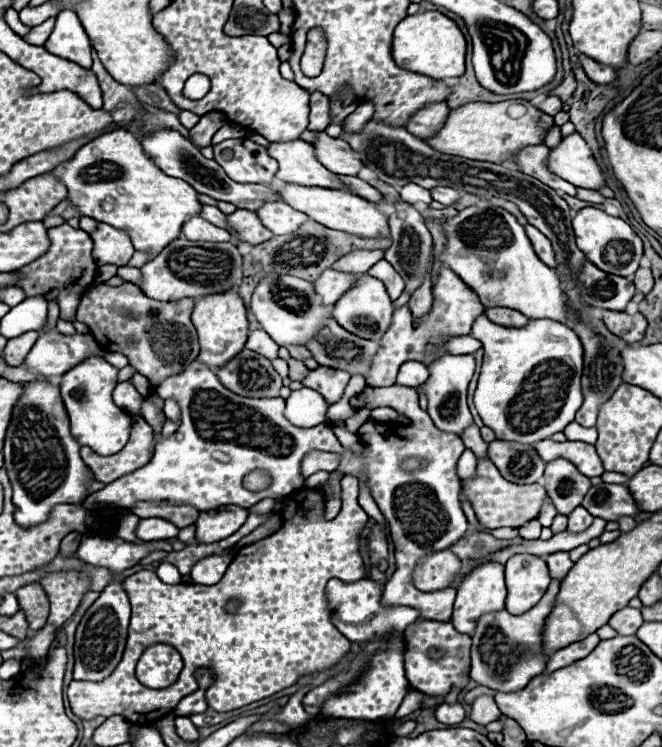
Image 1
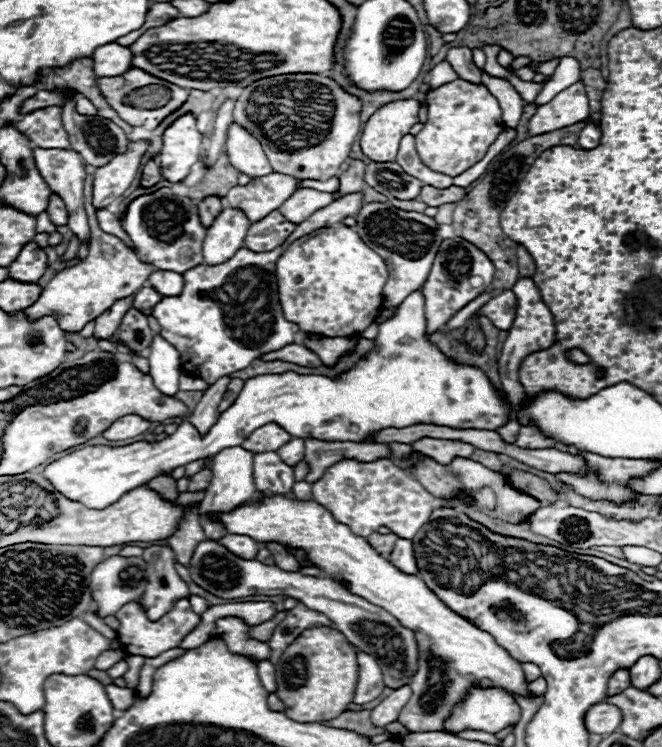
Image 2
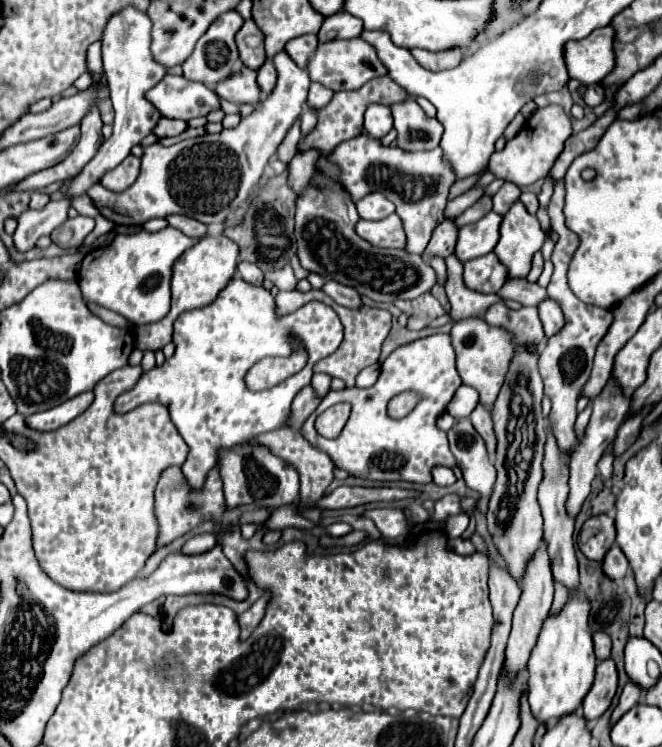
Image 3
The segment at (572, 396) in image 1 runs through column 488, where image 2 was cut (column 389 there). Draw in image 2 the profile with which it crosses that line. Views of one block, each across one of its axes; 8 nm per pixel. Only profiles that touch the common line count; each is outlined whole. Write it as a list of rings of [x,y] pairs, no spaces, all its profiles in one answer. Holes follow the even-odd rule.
[[[422,290],[410,294],[398,308],[392,320],[386,320],[378,326],[378,336],[374,340],[374,348],[360,358],[356,366],[348,372],[342,372],[336,378],[328,378],[322,374],[296,374],[296,372],[282,372],[282,374],[262,374],[246,380],[240,396],[236,402],[220,414],[218,424],[214,430],[208,432],[206,438],[200,438],[196,428],[188,422],[182,422],[176,432],[162,442],[134,442],[128,446],[86,446],[76,450],[68,456],[62,456],[44,468],[44,478],[68,500],[82,502],[88,508],[106,508],[122,494],[144,486],[148,480],[156,478],[162,470],[172,472],[174,468],[186,466],[188,462],[216,456],[224,448],[240,446],[250,432],[274,422],[284,428],[290,436],[298,438],[316,438],[324,442],[362,442],[370,438],[376,430],[384,428],[406,428],[414,424],[434,424],[434,426],[448,426],[448,428],[486,428],[498,430],[508,424],[510,416],[510,402],[506,394],[498,394],[488,380],[488,376],[476,368],[454,362],[446,354],[440,352],[436,344],[430,342],[426,334],[426,316],[424,316],[424,296]]]

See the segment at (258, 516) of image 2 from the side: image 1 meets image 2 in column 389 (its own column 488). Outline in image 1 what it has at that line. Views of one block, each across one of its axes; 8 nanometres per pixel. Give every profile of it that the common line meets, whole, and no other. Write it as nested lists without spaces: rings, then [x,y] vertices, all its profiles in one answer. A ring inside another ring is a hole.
[[[482,562],[476,568],[472,568],[468,574],[464,574],[462,582],[456,588],[456,602],[454,602],[454,614],[452,624],[462,634],[472,634],[476,628],[476,620],[484,612],[496,612],[504,608],[506,600],[506,584],[504,584],[504,566],[498,562]]]

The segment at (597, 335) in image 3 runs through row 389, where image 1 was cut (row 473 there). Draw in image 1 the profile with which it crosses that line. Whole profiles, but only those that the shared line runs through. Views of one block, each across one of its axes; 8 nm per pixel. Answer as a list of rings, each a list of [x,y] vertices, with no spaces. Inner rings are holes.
[[[556,458],[546,464],[540,484],[546,488],[560,514],[568,514],[572,508],[580,506],[580,500],[586,496],[588,488],[592,488],[590,478],[580,474],[578,468],[564,458]]]

